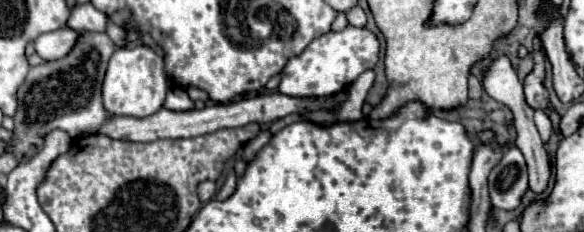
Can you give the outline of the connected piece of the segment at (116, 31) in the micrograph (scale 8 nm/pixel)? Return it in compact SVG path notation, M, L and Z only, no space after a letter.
M108 22L106 33L117 46L124 47L126 45L125 32L120 26L113 22Z

